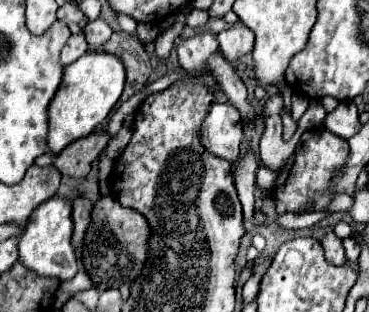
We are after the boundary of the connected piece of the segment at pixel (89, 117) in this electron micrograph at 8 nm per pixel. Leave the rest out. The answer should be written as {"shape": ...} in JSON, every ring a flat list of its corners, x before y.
{"shape":[[99,52,99,54,83,54,77,62,65,68,61,88,57,96,51,100,49,106,49,134,47,134,47,148,53,154,59,154,65,146,91,134,113,110,117,104,125,84,125,68,121,60,113,54]]}

